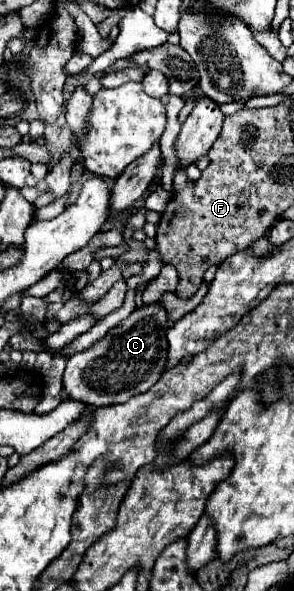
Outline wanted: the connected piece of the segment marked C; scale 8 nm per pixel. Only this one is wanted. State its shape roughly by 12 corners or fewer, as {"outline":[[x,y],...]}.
{"outline":[[135,309],[71,355],[63,389],[93,407],[151,389],[167,311]]}

